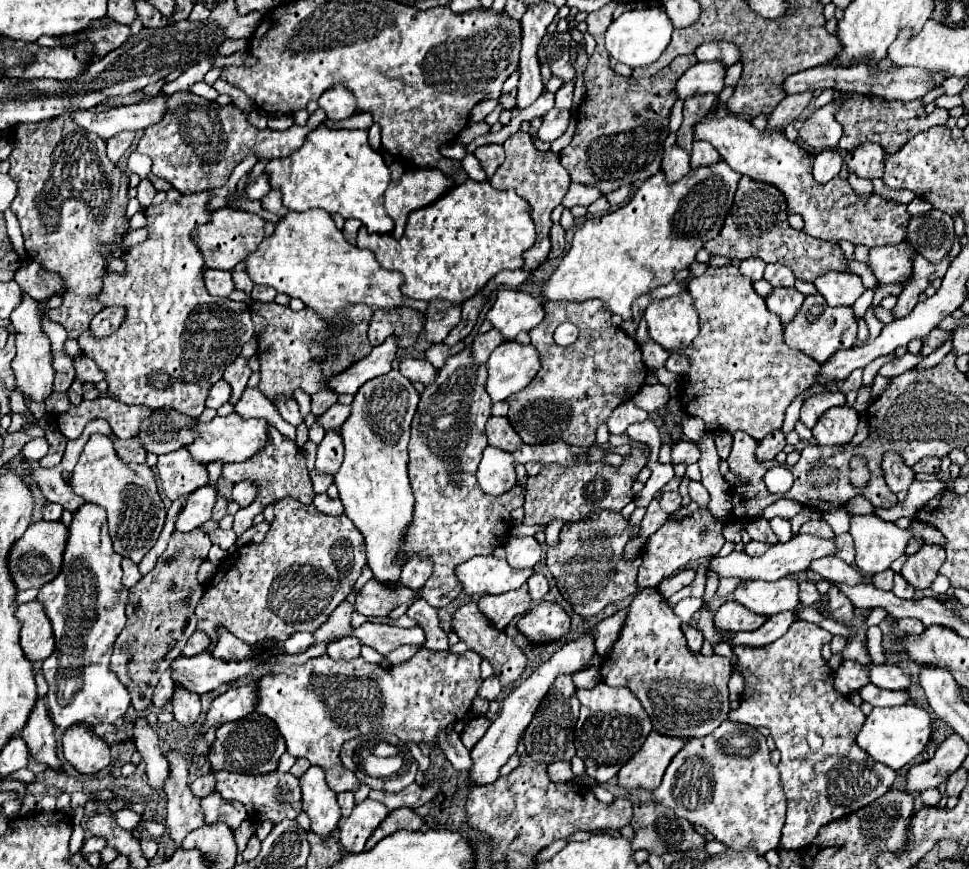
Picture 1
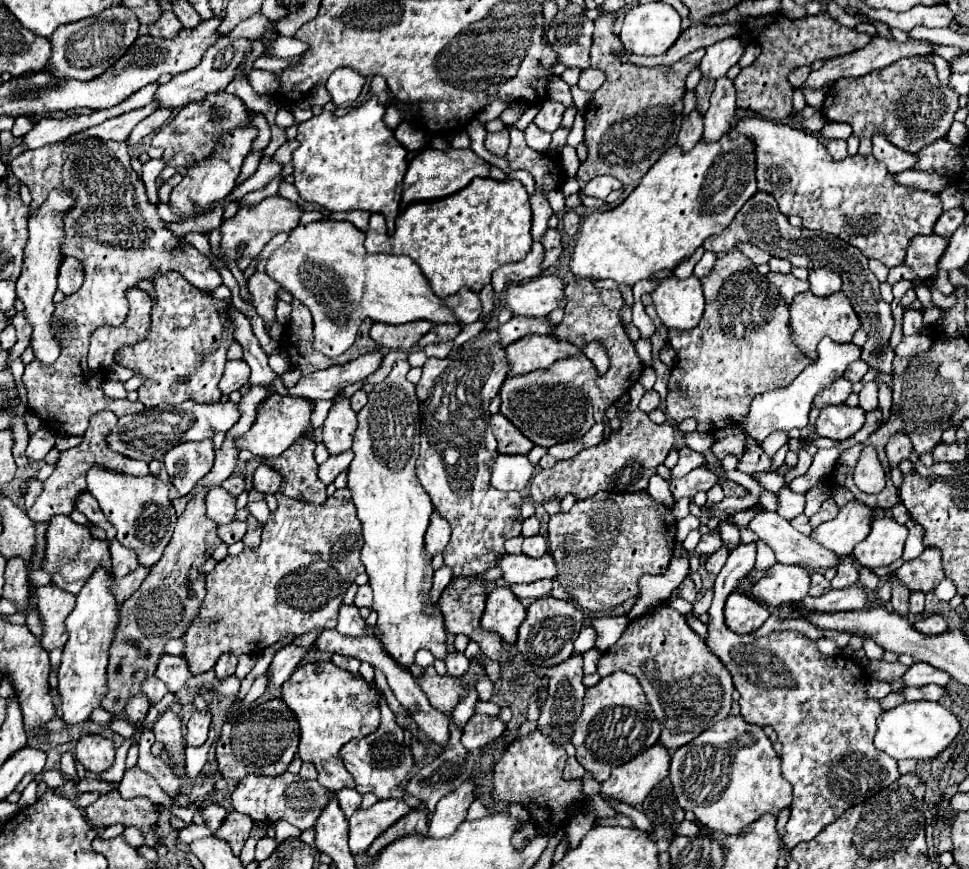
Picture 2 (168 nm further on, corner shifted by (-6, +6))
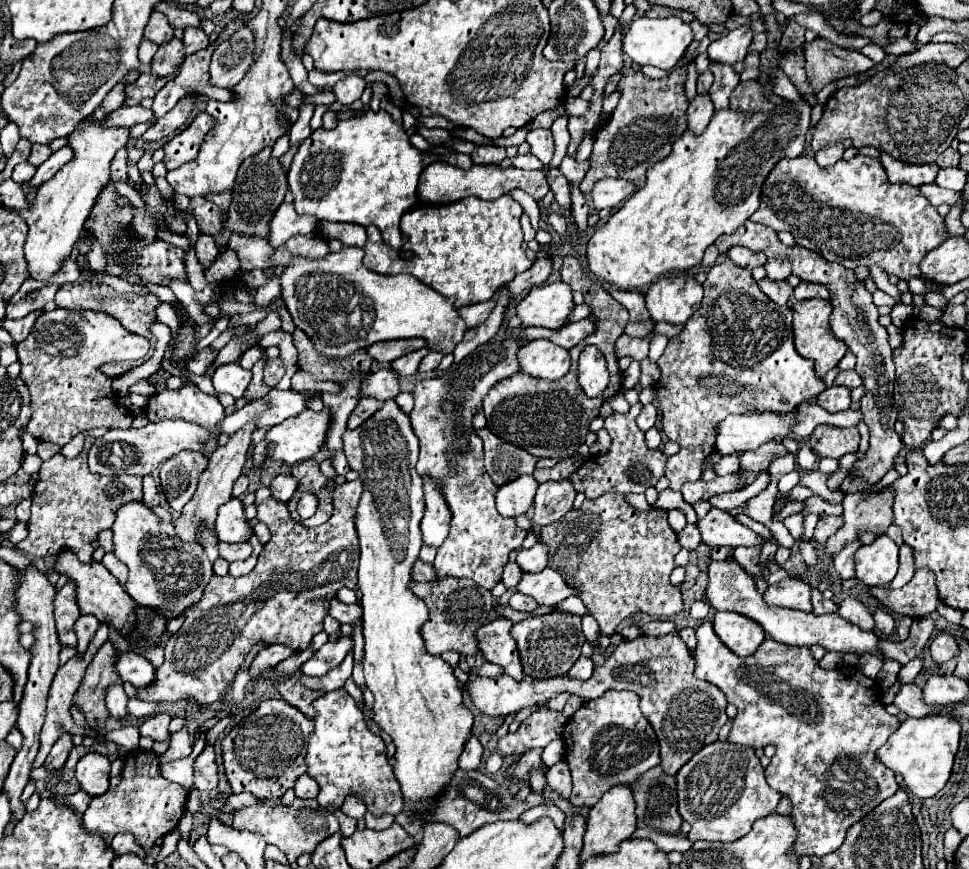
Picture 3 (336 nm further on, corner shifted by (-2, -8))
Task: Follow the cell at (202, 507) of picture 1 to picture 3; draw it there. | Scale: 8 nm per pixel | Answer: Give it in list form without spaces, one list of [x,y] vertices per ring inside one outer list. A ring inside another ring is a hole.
[[[232,498],[230,502],[218,508],[216,532],[220,542],[232,542],[232,544],[248,542],[250,536],[254,534],[244,516],[244,506],[238,498]]]

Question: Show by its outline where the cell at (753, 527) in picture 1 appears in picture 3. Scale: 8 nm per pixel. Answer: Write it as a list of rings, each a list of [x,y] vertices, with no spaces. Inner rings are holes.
[[[712,508],[704,518],[696,522],[702,542],[706,546],[758,546],[762,538],[732,518],[728,512]]]

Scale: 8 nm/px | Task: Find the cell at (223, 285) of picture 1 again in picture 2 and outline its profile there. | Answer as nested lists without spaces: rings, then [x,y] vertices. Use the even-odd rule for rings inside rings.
[[[96,138],[80,142],[60,140],[38,150],[22,152],[10,160],[10,170],[28,186],[36,206],[42,204],[54,188],[76,196],[72,212],[64,212],[64,246],[60,246],[60,250],[62,256],[80,260],[84,266],[84,284],[78,292],[56,304],[52,328],[62,344],[60,358],[50,368],[32,360],[24,370],[24,384],[28,388],[30,410],[52,428],[50,432],[82,436],[88,428],[88,420],[100,410],[112,410],[116,416],[126,416],[144,408],[140,402],[104,396],[100,382],[105,373],[90,370],[86,364],[90,334],[98,326],[120,326],[126,320],[126,290],[136,286],[140,278],[152,280],[156,270],[176,270],[190,284],[206,292],[214,292],[222,284],[222,276],[212,268],[206,256],[194,246],[182,244],[182,240],[164,226],[156,206],[148,202],[144,182],[130,166],[126,142]],[[178,246],[182,246],[182,252],[174,252]]]

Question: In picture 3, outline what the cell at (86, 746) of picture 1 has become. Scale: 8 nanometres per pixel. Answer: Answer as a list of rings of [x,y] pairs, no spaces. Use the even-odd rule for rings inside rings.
[[[88,752],[80,758],[76,766],[76,778],[80,782],[80,788],[94,796],[102,796],[108,790],[108,778],[110,778],[110,760],[102,754]]]

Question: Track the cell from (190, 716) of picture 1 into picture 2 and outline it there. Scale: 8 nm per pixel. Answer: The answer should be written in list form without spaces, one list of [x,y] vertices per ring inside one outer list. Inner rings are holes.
[[[192,710],[192,716],[186,724],[186,742],[188,742],[188,746],[202,746],[206,742],[210,722],[212,722],[212,712]]]

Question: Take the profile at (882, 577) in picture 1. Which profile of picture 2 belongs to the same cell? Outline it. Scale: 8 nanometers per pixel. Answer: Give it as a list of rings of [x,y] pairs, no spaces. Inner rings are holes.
[[[892,574],[890,576],[890,584],[892,584],[892,608],[898,614],[908,614],[908,588],[904,588],[904,584],[900,584],[898,576]]]

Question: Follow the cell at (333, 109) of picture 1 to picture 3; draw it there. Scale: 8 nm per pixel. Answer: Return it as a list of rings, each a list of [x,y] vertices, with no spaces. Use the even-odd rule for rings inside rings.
[[[348,74],[346,78],[342,78],[342,80],[336,82],[336,86],[334,86],[334,94],[336,94],[336,98],[338,98],[340,104],[350,106],[350,104],[354,104],[354,102],[362,96],[366,84],[368,84],[368,82],[364,80],[364,76]]]

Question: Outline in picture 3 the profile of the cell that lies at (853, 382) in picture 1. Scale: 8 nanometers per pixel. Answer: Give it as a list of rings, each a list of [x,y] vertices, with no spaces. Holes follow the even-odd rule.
[[[840,370],[834,384],[842,384],[842,386],[848,386],[848,388],[856,388],[862,384],[860,376],[856,374],[856,370]]]

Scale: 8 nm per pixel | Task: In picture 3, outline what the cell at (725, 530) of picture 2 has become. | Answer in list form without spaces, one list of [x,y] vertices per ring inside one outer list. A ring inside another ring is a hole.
[[[730,560],[710,562],[710,566],[708,566],[708,586],[704,590],[704,600],[714,610],[728,610],[728,612],[736,612],[736,614],[742,614],[746,618],[752,618],[776,642],[784,642],[784,644],[790,644],[790,646],[820,644],[826,650],[834,650],[834,652],[856,652],[856,654],[872,652],[872,654],[882,656],[880,650],[878,650],[880,638],[874,632],[860,630],[858,626],[854,626],[852,622],[844,620],[844,618],[840,618],[838,614],[816,616],[812,612],[800,612],[800,610],[790,610],[790,608],[768,606],[764,602],[764,598],[762,598],[762,594],[758,594],[754,580],[734,560],[732,562]]]

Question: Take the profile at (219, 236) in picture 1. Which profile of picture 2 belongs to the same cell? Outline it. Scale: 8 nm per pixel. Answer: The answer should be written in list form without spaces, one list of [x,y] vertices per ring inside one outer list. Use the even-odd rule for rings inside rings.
[[[280,196],[264,198],[262,202],[258,202],[254,206],[244,204],[244,206],[240,206],[240,210],[236,212],[234,218],[226,218],[220,226],[220,234],[222,234],[220,252],[232,262],[238,262],[238,258],[242,258],[242,256],[254,258],[270,242],[272,236],[276,236],[278,232],[290,232],[292,228],[296,228],[300,216],[302,216],[302,210],[294,202],[284,200]]]

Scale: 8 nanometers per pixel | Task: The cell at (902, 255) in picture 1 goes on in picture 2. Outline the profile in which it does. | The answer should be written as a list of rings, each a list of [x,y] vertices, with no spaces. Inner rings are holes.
[[[938,234],[914,236],[908,244],[904,264],[910,270],[914,270],[920,280],[924,280],[936,272],[936,264],[938,264],[946,246],[948,246],[948,240]]]

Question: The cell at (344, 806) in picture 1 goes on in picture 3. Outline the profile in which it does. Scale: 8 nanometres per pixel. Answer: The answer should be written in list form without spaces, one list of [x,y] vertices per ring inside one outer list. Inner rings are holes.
[[[336,810],[334,812],[334,816],[338,818],[338,822],[340,822],[340,830],[342,830],[342,836],[350,836],[350,834],[354,834],[354,830],[356,830],[356,820],[352,820],[352,818],[348,818],[344,812],[340,812],[340,810]]]

